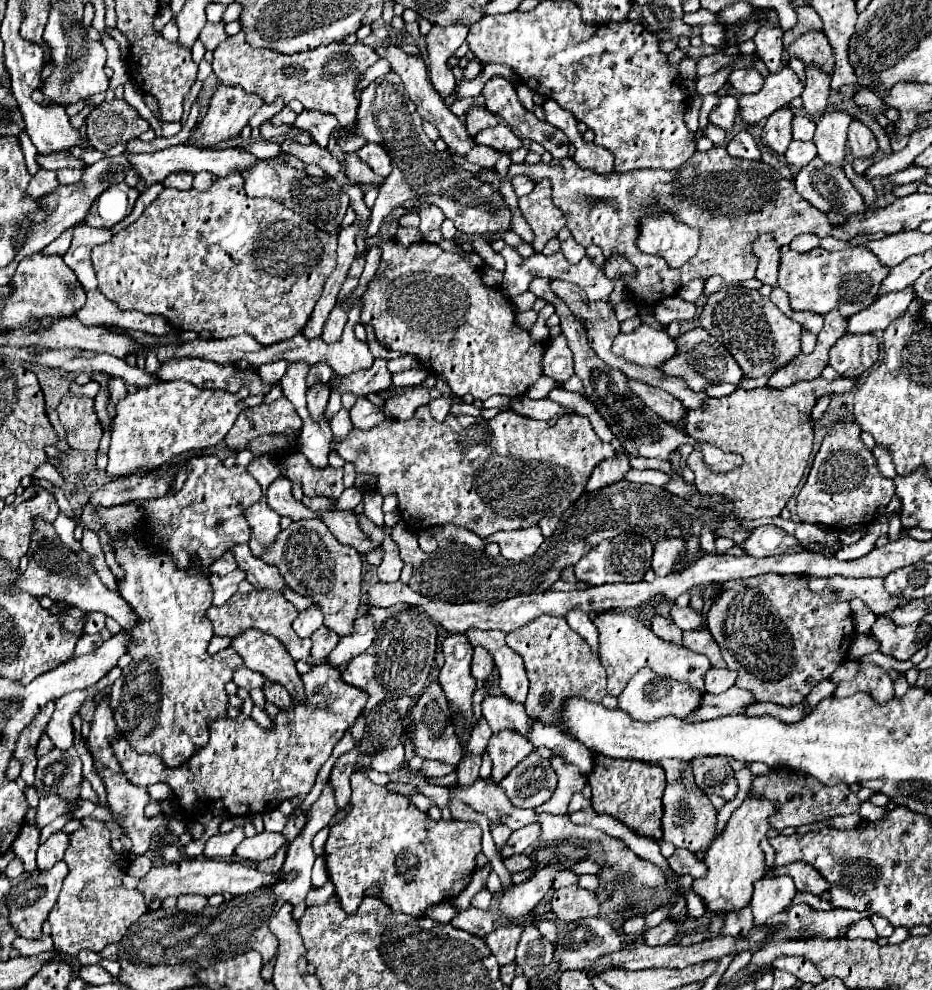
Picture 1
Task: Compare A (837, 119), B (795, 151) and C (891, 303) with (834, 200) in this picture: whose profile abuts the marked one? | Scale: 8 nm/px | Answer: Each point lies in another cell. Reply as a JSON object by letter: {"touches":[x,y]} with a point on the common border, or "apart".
{"A":{"touches":[827,164]},"B":{"touches":[808,163]},"C":"apart"}

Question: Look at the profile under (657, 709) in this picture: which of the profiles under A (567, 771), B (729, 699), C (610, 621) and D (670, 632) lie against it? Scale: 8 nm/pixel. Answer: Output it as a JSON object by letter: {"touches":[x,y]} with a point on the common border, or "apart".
{"A":"apart","B":{"touches":[696,707]},"C":{"touches":[662,676]},"D":"apart"}

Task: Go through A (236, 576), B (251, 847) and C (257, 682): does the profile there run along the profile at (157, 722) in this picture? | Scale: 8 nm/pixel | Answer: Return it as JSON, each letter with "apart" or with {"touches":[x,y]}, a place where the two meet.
{"A":{"touches":[211,588]},"B":"apart","C":{"touches":[236,670]}}

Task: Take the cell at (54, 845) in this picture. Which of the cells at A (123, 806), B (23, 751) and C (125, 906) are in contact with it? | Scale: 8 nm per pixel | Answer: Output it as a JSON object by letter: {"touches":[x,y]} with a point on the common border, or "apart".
{"A":"apart","B":"apart","C":{"touches":[66,847]}}

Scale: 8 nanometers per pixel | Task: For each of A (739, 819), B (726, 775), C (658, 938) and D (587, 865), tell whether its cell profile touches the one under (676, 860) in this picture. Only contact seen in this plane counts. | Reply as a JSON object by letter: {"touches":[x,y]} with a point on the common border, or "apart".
{"A":{"touches":[706,870]},"B":"apart","C":"apart","D":"apart"}

